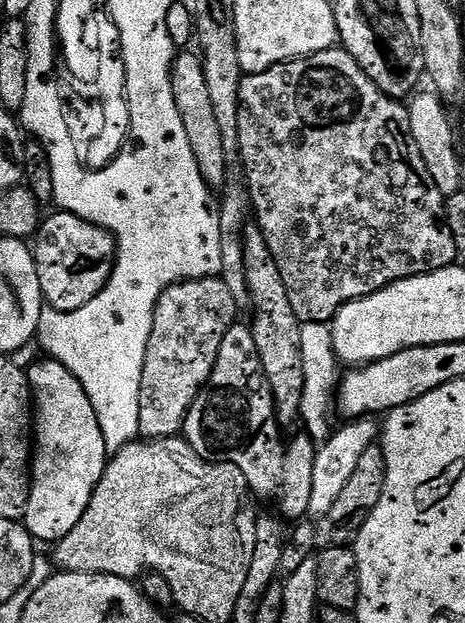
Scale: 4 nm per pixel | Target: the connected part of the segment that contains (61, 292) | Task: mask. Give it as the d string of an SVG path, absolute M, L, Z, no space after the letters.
M59 210L57 214L47 214L43 218L32 250L45 306L49 310L51 307L54 313L69 313L84 309L84 305L106 287L106 282L116 271L118 244L103 227L92 225L67 211Z

